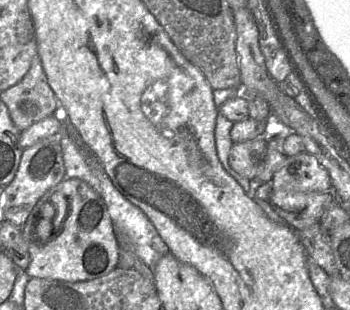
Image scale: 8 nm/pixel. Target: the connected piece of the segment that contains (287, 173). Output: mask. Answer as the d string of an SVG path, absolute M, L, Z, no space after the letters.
M307 152L287 156L274 173L272 190L308 193L332 191L332 182L325 168Z

